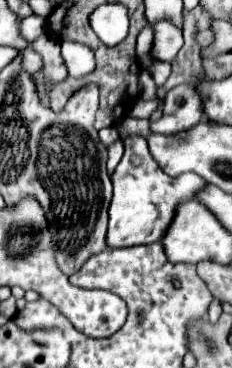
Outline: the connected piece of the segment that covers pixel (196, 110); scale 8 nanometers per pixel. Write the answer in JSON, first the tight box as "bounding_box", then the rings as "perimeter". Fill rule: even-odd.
{"bounding_box":[150,82,204,134],"perimeter":[[[196,82],[180,84],[172,88],[164,98],[164,116],[156,122],[150,122],[150,130],[156,134],[178,134],[198,124],[204,118],[202,102],[196,94]]]}

